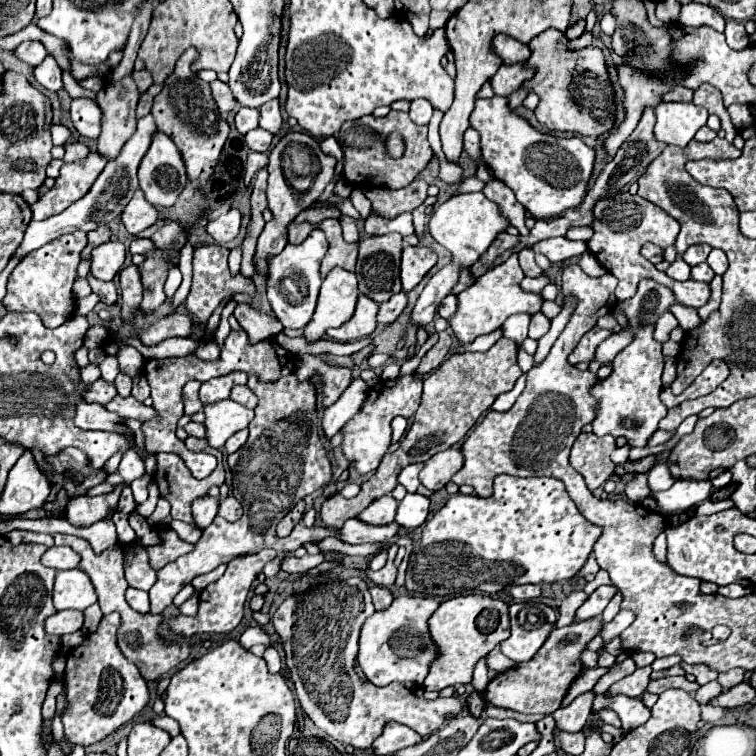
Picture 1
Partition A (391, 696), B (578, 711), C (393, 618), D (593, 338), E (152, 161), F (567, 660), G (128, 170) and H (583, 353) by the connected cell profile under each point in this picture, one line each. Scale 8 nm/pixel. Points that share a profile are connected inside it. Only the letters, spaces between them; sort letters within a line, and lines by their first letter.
A
B
C
D H
E
F
G

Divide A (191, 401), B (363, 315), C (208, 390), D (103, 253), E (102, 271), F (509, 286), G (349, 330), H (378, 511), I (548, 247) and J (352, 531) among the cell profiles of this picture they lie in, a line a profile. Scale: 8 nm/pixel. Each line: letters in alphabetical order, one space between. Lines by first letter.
A
B G
C
D E
F
H
I
J

